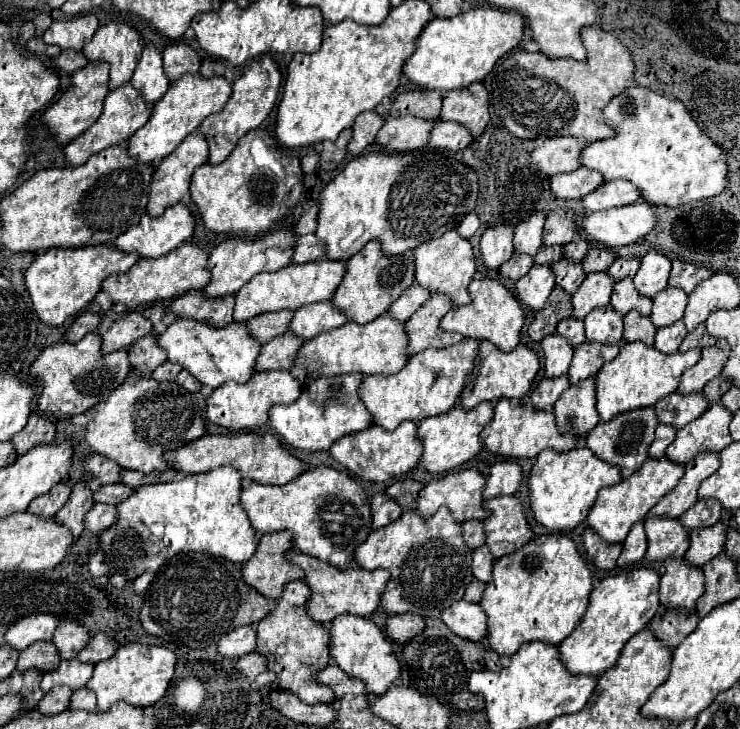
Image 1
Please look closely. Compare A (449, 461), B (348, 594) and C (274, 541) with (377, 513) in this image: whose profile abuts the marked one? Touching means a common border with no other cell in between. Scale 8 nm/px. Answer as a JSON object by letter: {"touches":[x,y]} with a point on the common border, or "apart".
{"A":"apart","B":"apart","C":"apart"}

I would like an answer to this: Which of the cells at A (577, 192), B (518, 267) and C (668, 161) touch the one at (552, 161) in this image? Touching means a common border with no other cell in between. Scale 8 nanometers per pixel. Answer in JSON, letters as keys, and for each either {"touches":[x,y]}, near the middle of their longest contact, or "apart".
{"A":{"touches":[566,172]},"B":"apart","C":{"touches":[579,154]}}

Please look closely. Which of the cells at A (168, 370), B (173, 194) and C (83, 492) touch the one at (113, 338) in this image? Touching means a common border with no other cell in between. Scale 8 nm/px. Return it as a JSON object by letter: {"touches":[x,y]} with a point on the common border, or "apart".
{"A":"apart","B":"apart","C":"apart"}

